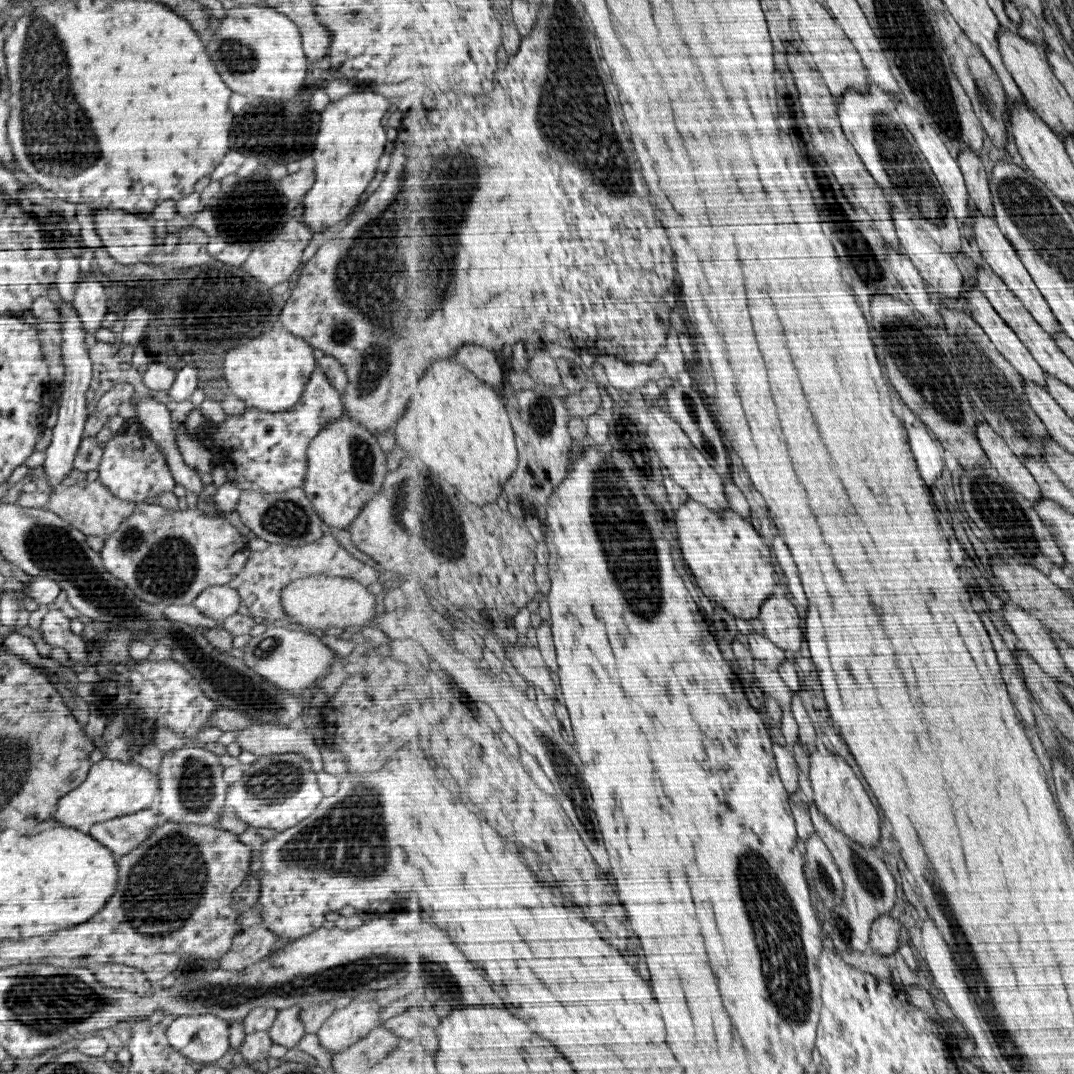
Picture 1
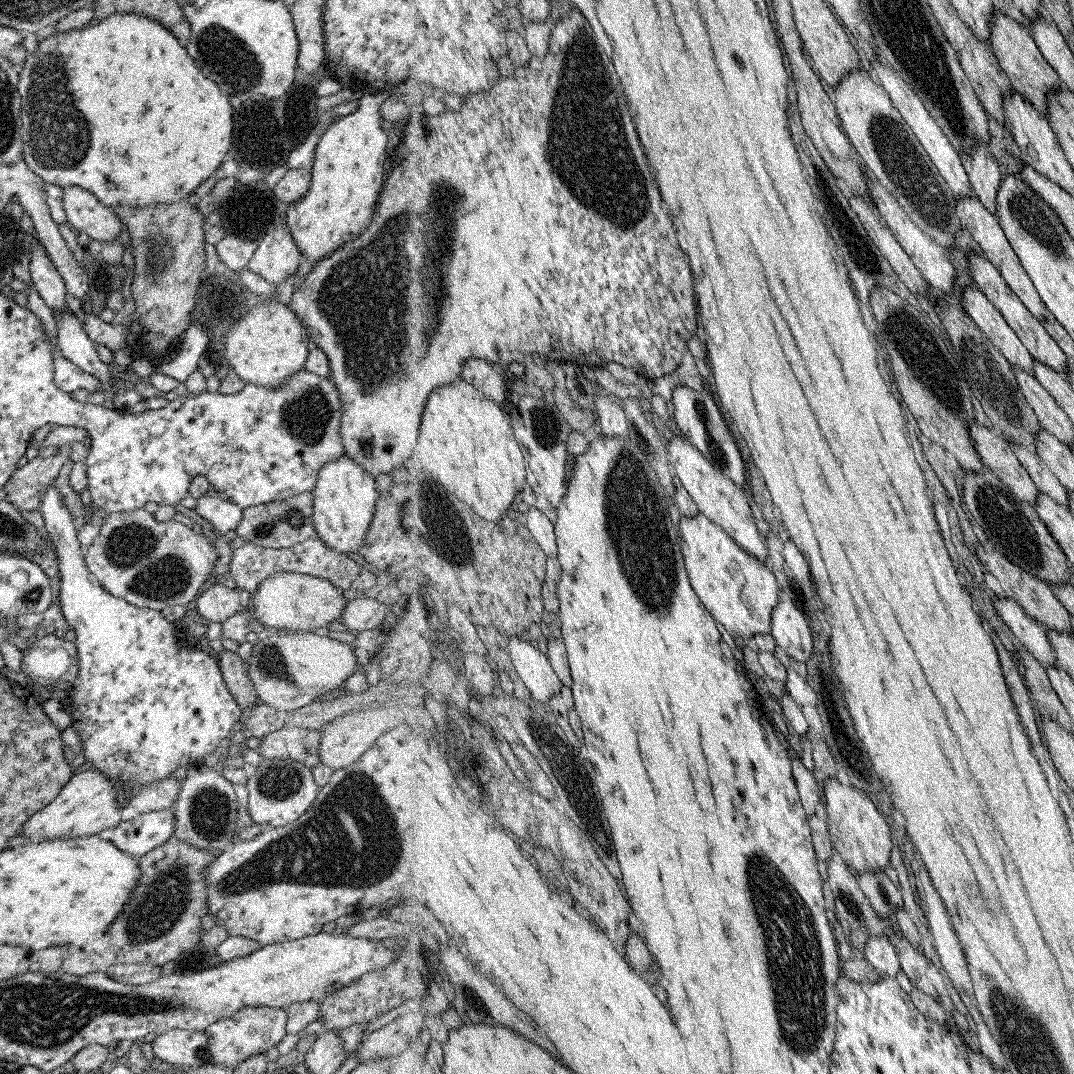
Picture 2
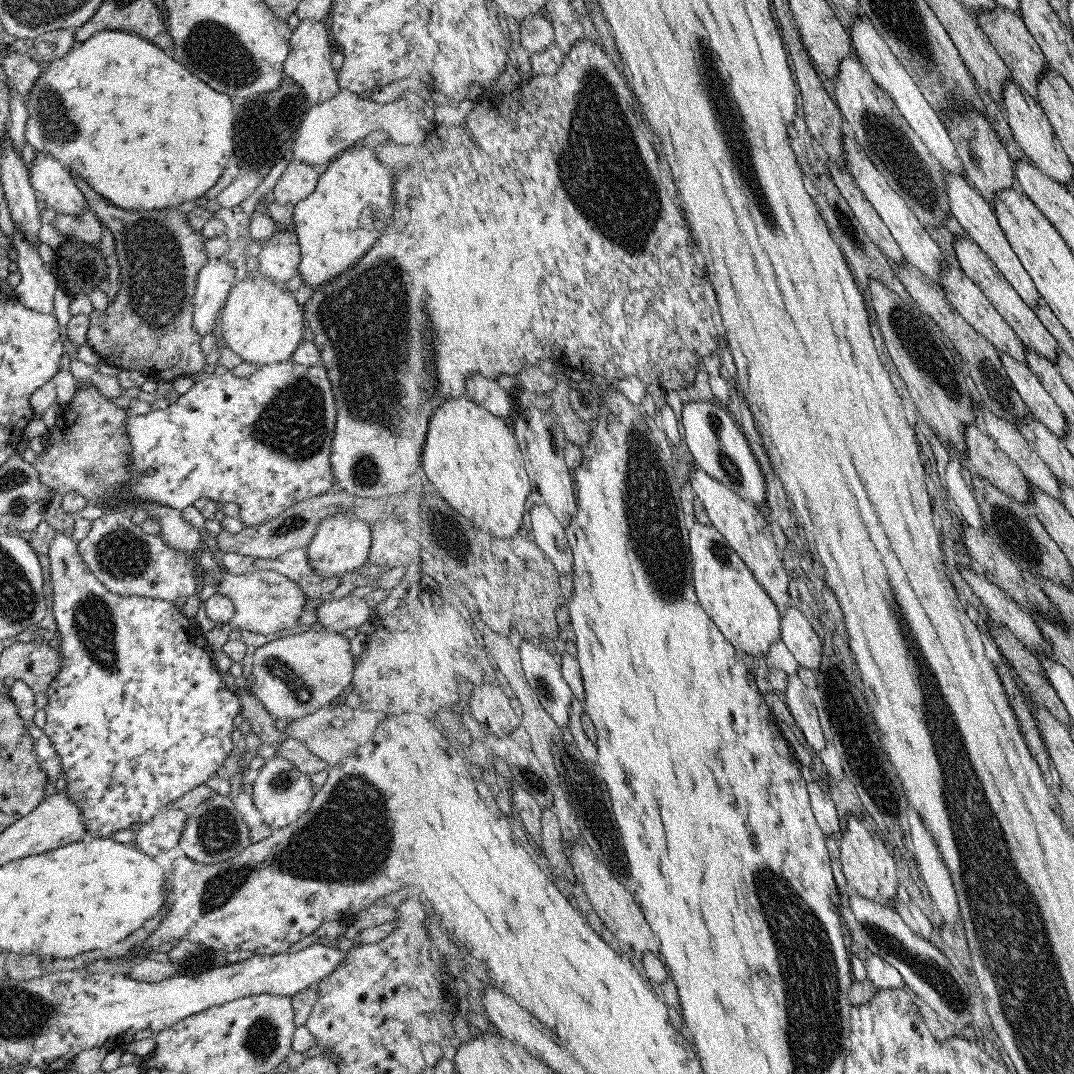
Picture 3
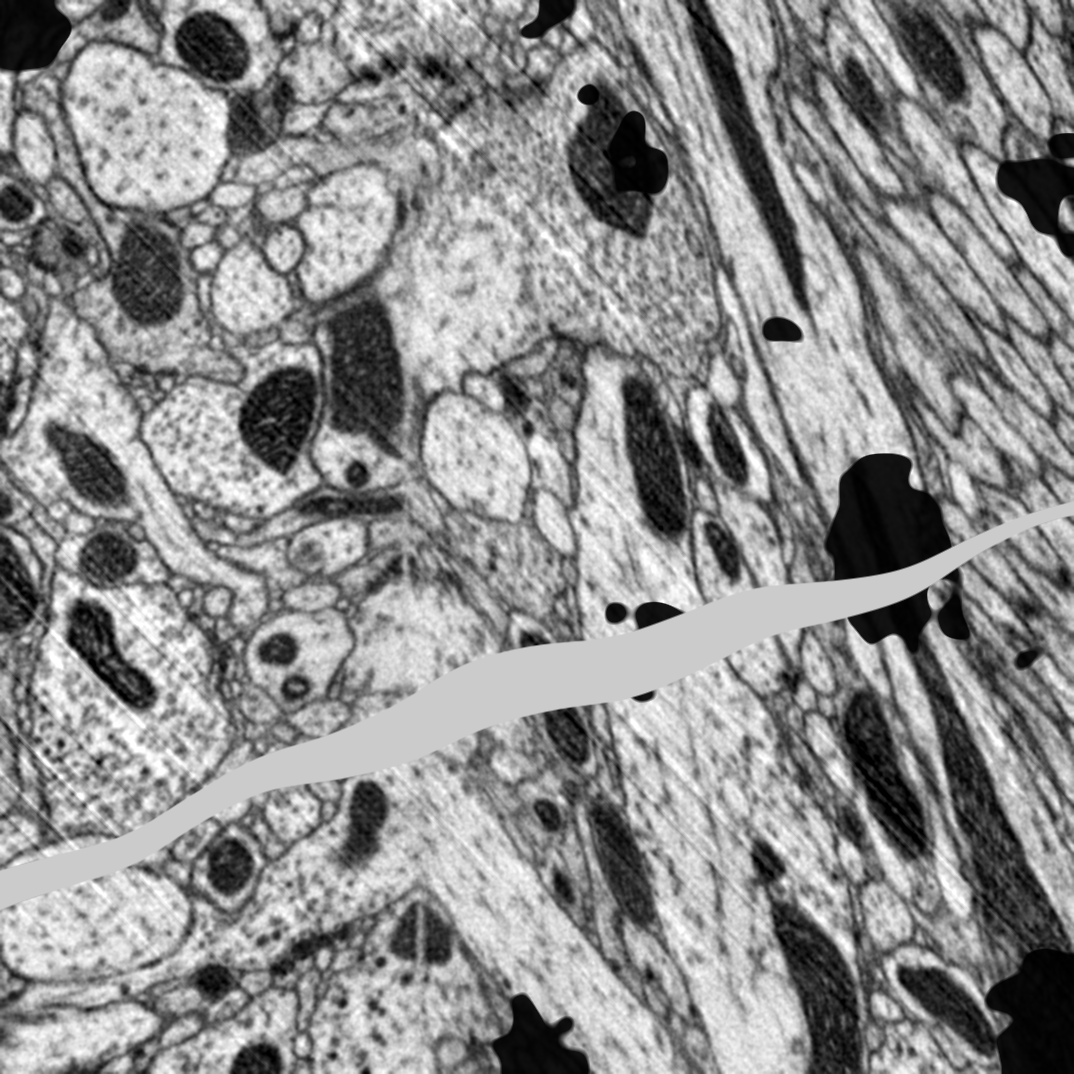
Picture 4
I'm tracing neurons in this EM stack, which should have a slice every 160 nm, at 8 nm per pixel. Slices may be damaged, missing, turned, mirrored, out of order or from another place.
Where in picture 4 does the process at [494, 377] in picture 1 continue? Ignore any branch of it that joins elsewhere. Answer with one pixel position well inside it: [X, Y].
[480, 386]

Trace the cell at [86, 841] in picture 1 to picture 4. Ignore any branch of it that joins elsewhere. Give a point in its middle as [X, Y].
[93, 921]

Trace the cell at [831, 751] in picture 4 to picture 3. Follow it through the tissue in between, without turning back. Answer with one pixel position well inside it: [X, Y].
[804, 709]

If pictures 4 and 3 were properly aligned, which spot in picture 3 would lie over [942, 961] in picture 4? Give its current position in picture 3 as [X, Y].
[935, 941]

